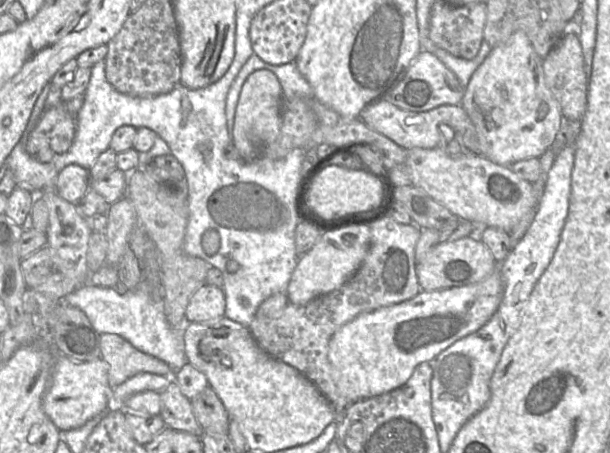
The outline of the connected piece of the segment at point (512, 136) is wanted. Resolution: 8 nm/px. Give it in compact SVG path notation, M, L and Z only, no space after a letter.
M517 31L505 44L492 48L466 87L461 105L476 128L481 155L497 164L510 166L520 160L540 158L554 145L565 122L560 104L546 84L543 61L527 35L523 31Z

